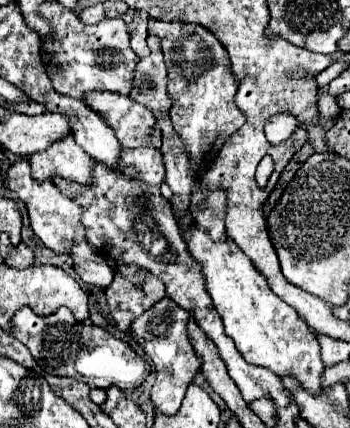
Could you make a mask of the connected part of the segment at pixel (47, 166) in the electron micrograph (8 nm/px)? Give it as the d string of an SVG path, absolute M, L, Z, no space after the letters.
M68 136L62 142L54 142L44 152L36 152L30 158L32 176L38 182L50 182L54 178L66 178L82 186L92 186L92 170L96 160L90 158L74 138Z

